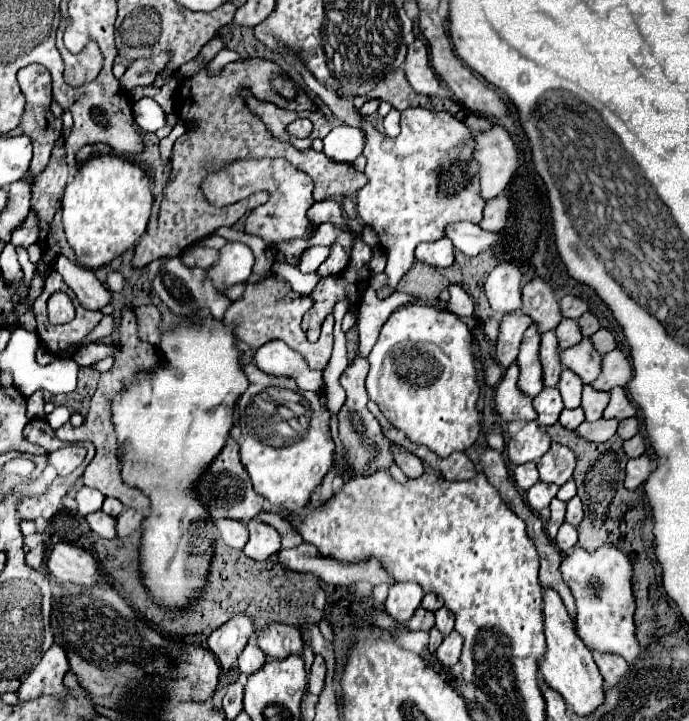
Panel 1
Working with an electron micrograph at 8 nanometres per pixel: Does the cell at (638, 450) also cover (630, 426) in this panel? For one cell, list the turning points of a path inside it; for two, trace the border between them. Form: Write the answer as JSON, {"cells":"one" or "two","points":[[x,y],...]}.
{"cells":"two","points":[[625,441],[629,440],[630,438],[633,438],[636,434],[642,432]]}

